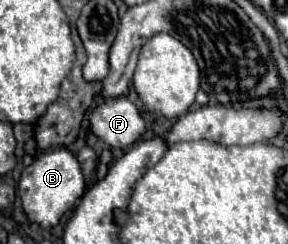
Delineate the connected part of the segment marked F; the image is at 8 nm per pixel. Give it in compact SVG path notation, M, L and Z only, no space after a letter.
M124 96L100 102L90 112L90 128L112 148L132 146L146 132L146 122L138 108Z

